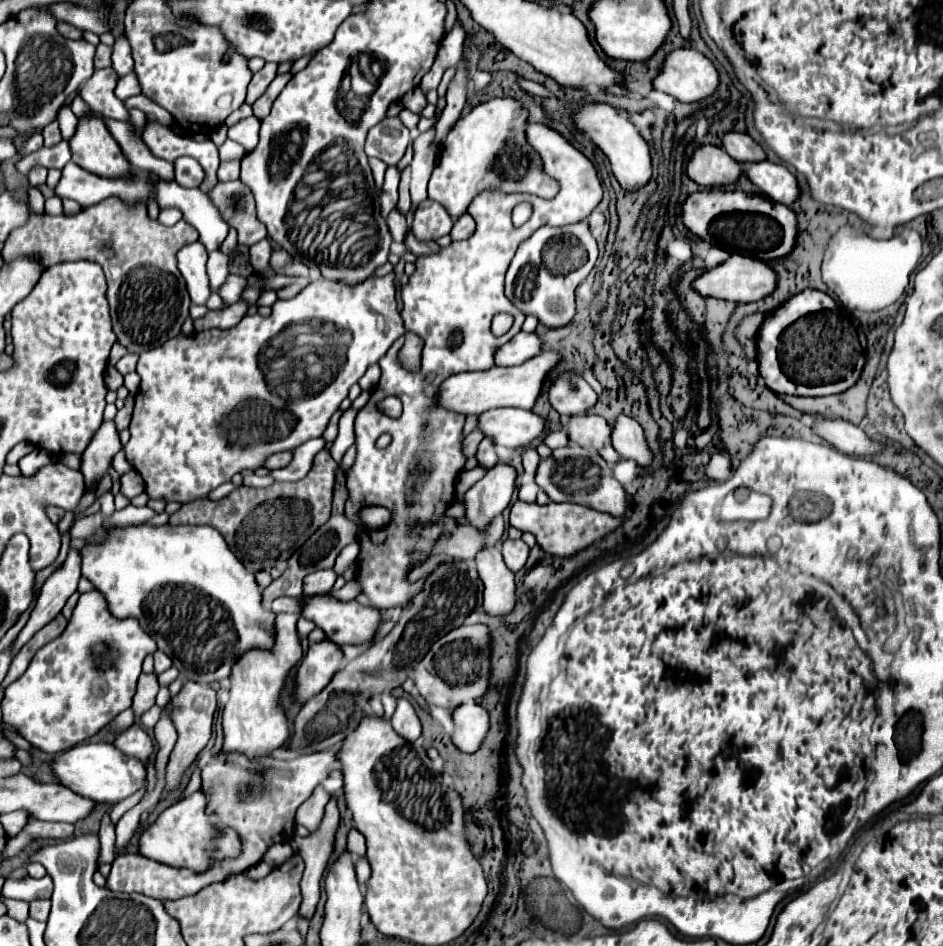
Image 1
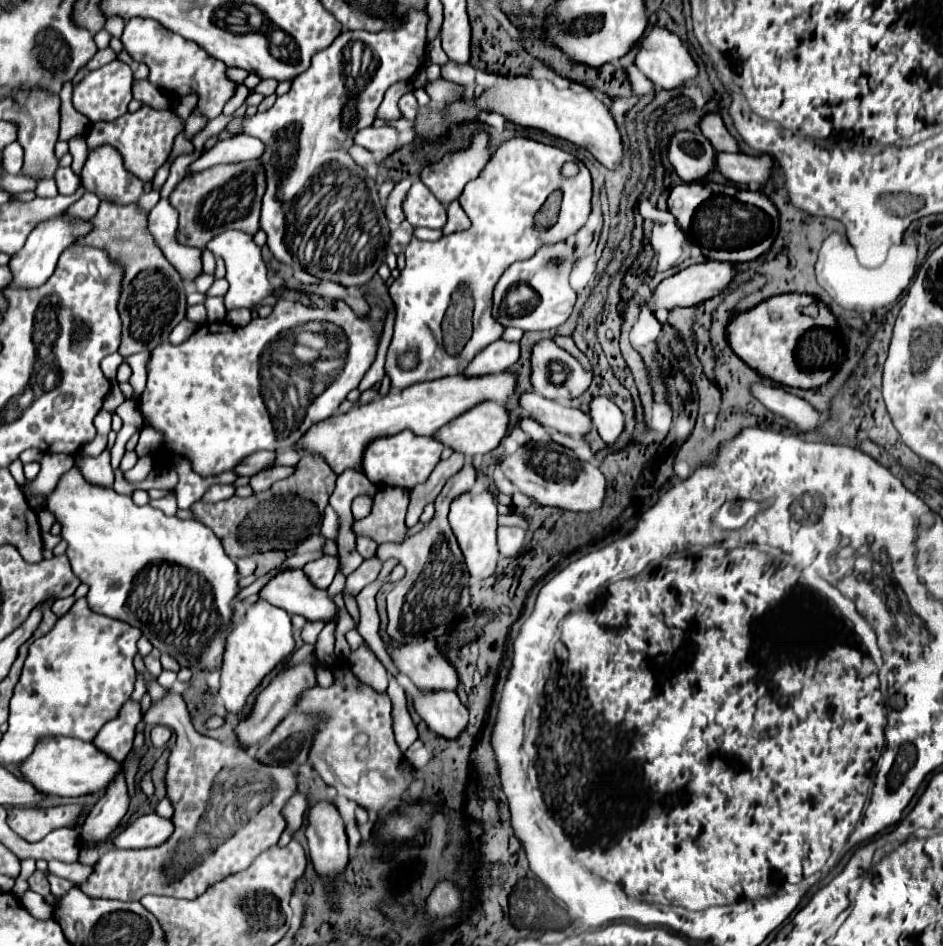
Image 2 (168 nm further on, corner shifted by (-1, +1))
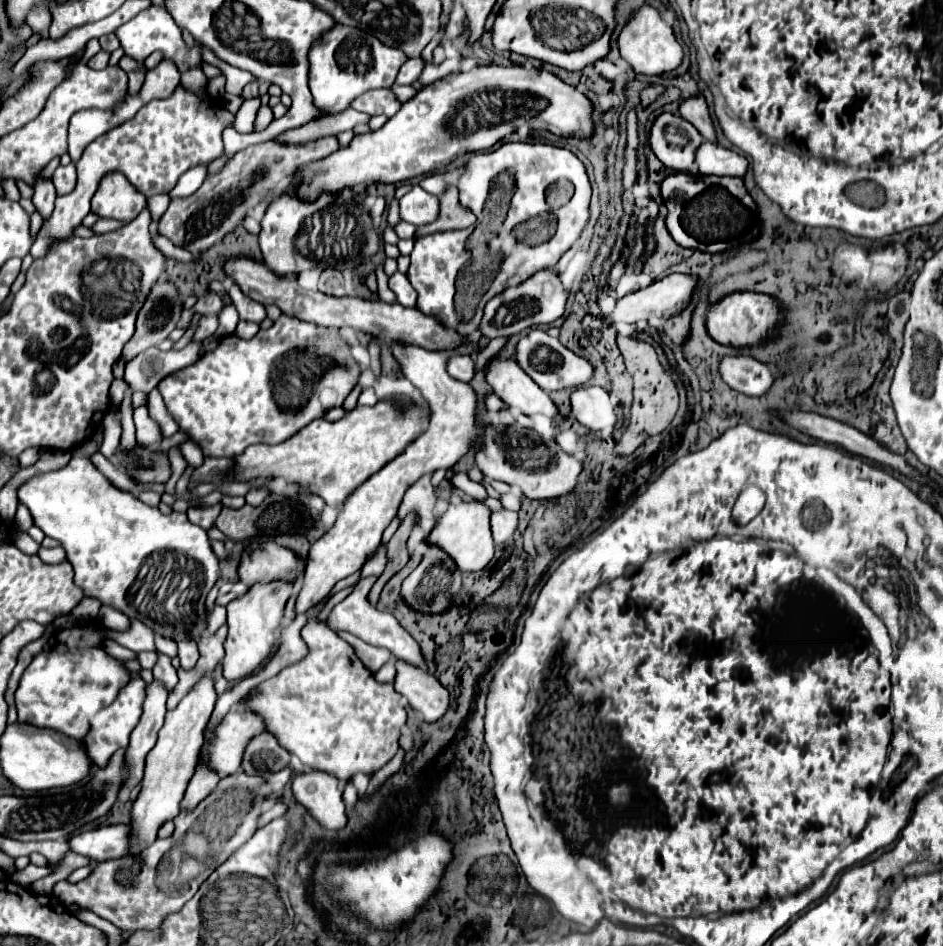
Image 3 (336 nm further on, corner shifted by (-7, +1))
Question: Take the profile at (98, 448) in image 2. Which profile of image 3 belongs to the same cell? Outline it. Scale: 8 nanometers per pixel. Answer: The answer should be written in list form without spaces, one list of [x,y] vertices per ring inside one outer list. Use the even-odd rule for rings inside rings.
[[[89,440],[81,448],[77,448],[67,466],[45,474],[35,474],[19,486],[17,502],[27,506],[33,524],[41,528],[45,536],[55,538],[63,544],[67,560],[73,564],[75,570],[75,582],[83,588],[87,596],[99,598],[101,604],[115,606],[129,618],[143,620],[147,626],[153,628],[153,632],[161,636],[173,638],[177,642],[183,638],[197,640],[201,630],[207,628],[205,598],[219,580],[219,558],[211,550],[207,532],[201,526],[191,524],[187,520],[187,514],[171,512],[169,516],[163,516],[159,508],[151,508],[135,498],[131,492],[119,490],[89,462],[89,456],[95,450],[97,444]]]

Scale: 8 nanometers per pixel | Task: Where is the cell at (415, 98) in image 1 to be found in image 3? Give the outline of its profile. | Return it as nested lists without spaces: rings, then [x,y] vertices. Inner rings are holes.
[[[371,90],[357,96],[357,100],[351,102],[351,108],[355,108],[357,112],[365,112],[369,116],[377,114],[395,116],[397,110],[401,108],[401,102],[393,96],[391,90]]]

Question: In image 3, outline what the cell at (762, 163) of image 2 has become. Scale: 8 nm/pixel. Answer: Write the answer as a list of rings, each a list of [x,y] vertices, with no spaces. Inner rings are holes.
[[[703,142],[695,152],[695,164],[699,174],[713,176],[739,176],[747,172],[747,160],[733,150],[717,146],[715,142]]]

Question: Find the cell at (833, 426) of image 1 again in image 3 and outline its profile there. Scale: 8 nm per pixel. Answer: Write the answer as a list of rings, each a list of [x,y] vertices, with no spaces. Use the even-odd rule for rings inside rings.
[[[747,354],[723,356],[719,362],[719,374],[729,388],[747,396],[761,396],[773,384],[771,370]]]

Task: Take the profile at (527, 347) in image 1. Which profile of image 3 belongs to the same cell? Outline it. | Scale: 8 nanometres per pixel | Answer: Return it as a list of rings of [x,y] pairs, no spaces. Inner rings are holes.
[[[453,356],[447,360],[447,372],[455,380],[469,382],[473,378],[473,364],[471,356]]]

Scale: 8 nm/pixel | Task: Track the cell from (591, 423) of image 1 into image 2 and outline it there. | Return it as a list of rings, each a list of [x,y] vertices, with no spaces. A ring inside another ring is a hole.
[[[537,392],[523,394],[519,398],[519,402],[521,402],[523,412],[529,418],[543,424],[545,428],[557,430],[557,432],[573,436],[573,438],[581,438],[581,436],[587,436],[591,432],[589,414],[585,414],[585,412],[577,410],[577,408],[547,400],[547,398],[539,396]]]

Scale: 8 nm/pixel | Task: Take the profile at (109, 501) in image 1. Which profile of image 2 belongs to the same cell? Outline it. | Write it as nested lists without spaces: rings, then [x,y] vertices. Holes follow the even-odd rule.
[[[109,450],[101,452],[99,456],[95,458],[81,458],[81,460],[75,460],[75,464],[79,466],[79,470],[83,472],[83,478],[87,478],[87,482],[95,484],[95,486],[107,486],[111,488],[113,486],[113,470],[111,470],[111,464],[109,464]]]

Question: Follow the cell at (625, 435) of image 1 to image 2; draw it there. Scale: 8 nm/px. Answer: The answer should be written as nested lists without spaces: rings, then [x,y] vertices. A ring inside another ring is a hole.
[[[595,398],[589,408],[591,408],[589,416],[593,420],[593,426],[597,428],[603,442],[615,444],[625,428],[625,416],[619,410],[619,406],[607,398]]]

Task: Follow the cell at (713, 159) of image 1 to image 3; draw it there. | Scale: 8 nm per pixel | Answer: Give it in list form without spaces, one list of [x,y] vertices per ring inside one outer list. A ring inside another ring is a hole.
[[[675,112],[659,114],[649,132],[653,154],[673,172],[685,172],[693,164],[693,152],[701,140],[701,134]]]

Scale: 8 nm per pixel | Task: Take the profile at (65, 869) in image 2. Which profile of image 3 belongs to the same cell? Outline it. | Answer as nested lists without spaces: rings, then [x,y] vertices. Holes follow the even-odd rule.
[[[29,864],[22,870],[16,870],[11,876],[13,882],[17,882],[21,886],[31,885],[33,882],[51,873],[51,866],[39,867],[33,864]]]

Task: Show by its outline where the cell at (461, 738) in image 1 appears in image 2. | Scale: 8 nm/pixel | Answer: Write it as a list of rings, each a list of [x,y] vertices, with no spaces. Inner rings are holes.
[[[423,692],[423,696],[413,696],[413,704],[427,726],[447,740],[457,740],[469,726],[469,710],[457,692]]]

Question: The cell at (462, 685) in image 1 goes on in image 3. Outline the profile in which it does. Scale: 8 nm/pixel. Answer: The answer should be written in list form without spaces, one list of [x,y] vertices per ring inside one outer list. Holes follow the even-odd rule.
[[[375,576],[361,580],[361,582],[355,586],[355,590],[353,590],[343,602],[339,602],[339,604],[331,610],[331,614],[329,614],[329,618],[327,618],[329,628],[331,628],[331,630],[337,630],[337,632],[339,632],[339,630],[351,632],[351,634],[355,634],[357,638],[365,640],[367,644],[387,648],[395,658],[401,658],[401,660],[405,660],[405,662],[413,662],[413,664],[417,664],[417,666],[423,666],[423,656],[421,656],[419,644],[409,636],[409,632],[407,632],[405,628],[401,628],[401,624],[399,624],[391,614],[379,612],[375,606],[369,604],[367,594],[369,594],[373,582],[375,582]]]

